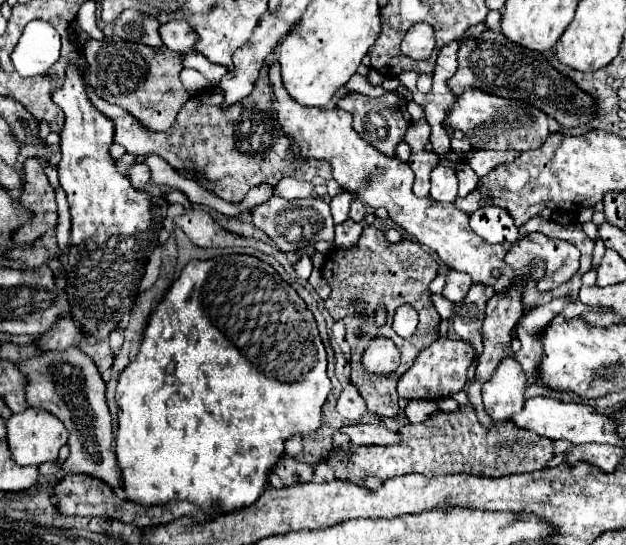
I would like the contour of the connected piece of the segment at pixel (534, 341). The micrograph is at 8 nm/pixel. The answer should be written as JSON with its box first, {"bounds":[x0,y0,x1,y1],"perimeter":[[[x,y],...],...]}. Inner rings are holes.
{"bounds":[516,299,594,379],"perimeter":[[[554,299],[546,305],[530,309],[522,313],[516,323],[516,335],[522,343],[522,349],[516,353],[516,361],[522,365],[524,373],[530,379],[538,379],[538,361],[542,361],[542,333],[546,333],[546,325],[554,321],[554,317],[578,317],[582,311],[594,311],[592,307],[572,301],[572,299]]]}

